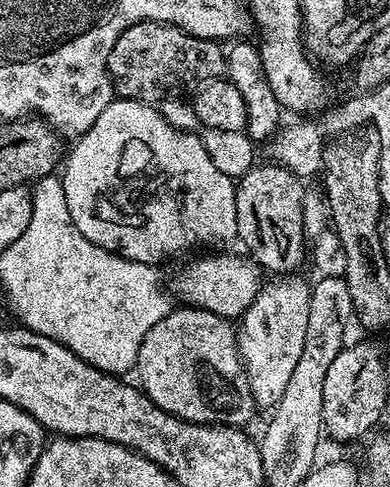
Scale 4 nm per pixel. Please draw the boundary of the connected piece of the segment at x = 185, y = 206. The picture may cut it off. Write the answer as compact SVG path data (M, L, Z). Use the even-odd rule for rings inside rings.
M113 98L106 109L98 116L98 121L90 125L86 134L71 144L72 152L67 152L62 163L62 182L66 193L66 209L70 209L70 217L86 237L94 245L106 249L115 255L121 255L123 259L138 261L145 265L160 265L163 259L172 259L191 247L208 247L204 249L220 249L223 243L236 243L238 239L238 213L236 212L236 183L234 179L222 173L210 159L210 154L203 147L203 141L199 134L190 131L179 131L174 125L166 121L166 117L160 115L159 110L153 104L139 103L133 99Z

